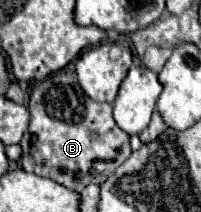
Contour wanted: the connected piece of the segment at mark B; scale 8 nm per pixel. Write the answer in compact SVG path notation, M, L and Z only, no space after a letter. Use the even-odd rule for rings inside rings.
M55 72L51 76L47 76L45 80L37 82L35 88L31 90L31 98L29 98L29 112L31 112L31 122L27 132L23 134L23 140L19 142L19 146L23 148L21 154L21 168L25 172L37 174L37 176L45 176L51 178L71 190L81 192L87 184L103 184L121 162L125 162L131 154L131 146L129 146L129 134L125 134L113 120L111 114L113 106L111 104L101 104L91 100L77 84L77 76L69 74L69 72Z

